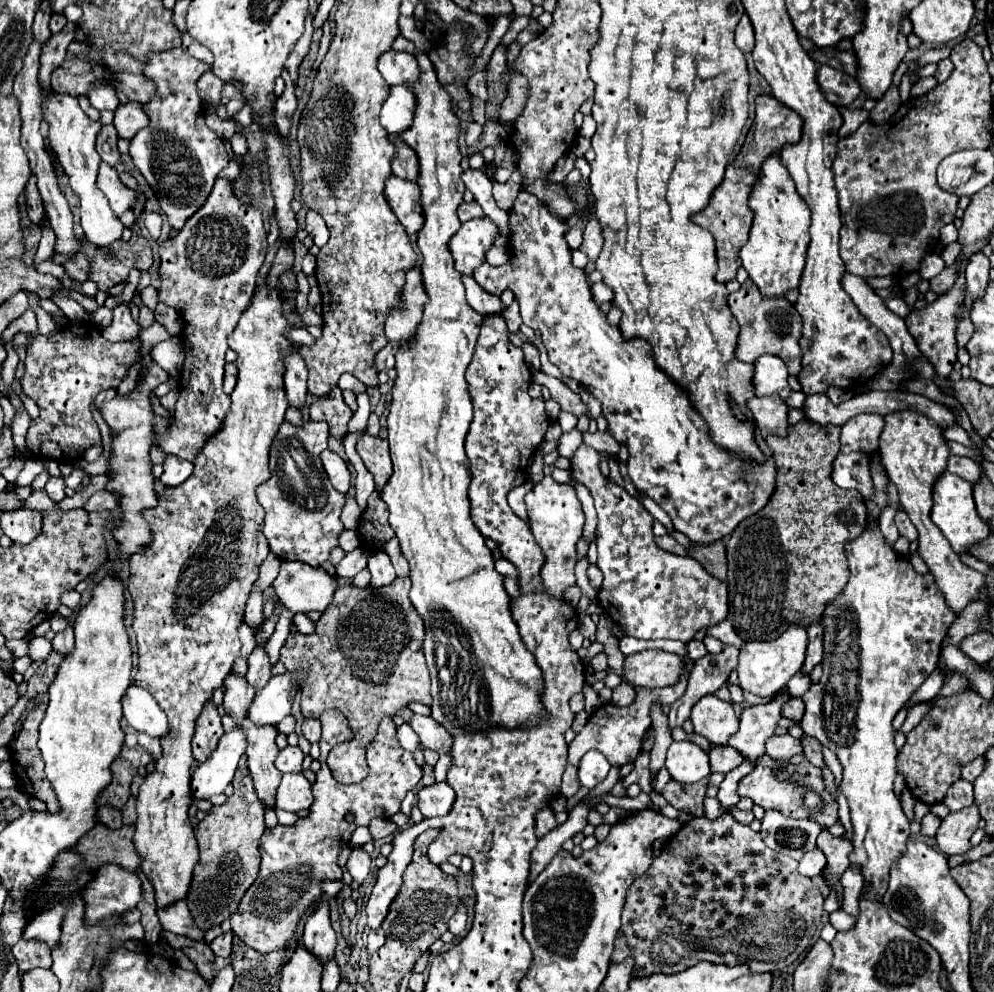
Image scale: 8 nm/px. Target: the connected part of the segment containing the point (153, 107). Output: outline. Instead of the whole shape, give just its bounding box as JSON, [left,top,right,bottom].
[129,48,229,228]

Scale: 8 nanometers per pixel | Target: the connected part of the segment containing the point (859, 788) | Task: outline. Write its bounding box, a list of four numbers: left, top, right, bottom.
[801,522,955,902]

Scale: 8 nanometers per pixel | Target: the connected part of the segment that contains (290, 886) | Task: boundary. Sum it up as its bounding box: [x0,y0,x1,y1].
[231,710,423,954]

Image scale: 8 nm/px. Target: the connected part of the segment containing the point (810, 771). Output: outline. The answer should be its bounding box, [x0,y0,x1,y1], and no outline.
[737,754,825,818]

